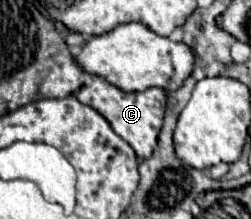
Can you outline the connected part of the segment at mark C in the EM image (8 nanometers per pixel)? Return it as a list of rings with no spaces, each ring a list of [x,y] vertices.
[[[91,77],[91,81],[79,89],[77,99],[97,109],[109,121],[113,131],[133,147],[139,159],[151,157],[157,145],[157,135],[163,125],[163,113],[165,113],[165,91],[163,89],[149,87],[141,93],[125,93],[101,77]]]

